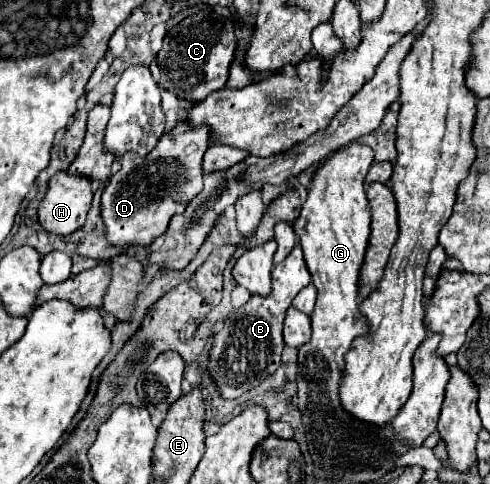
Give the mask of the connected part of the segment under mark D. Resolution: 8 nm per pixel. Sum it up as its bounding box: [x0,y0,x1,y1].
[101,121,247,247]

